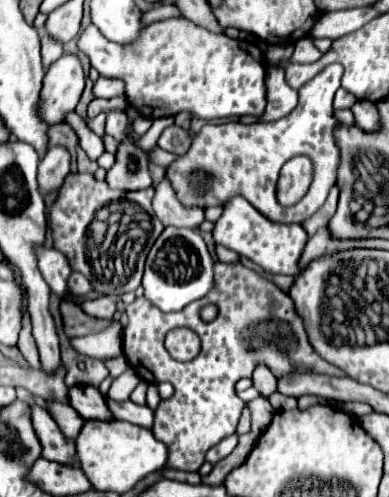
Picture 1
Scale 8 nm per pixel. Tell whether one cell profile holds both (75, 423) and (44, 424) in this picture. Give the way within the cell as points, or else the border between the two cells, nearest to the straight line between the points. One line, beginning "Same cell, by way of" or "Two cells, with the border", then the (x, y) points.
Two cells, with the border (48, 410), (51, 413), (53, 420), (57, 422), (59, 428), (63, 431), (63, 434), (66, 437), (69, 437), (70, 439), (75, 439)

